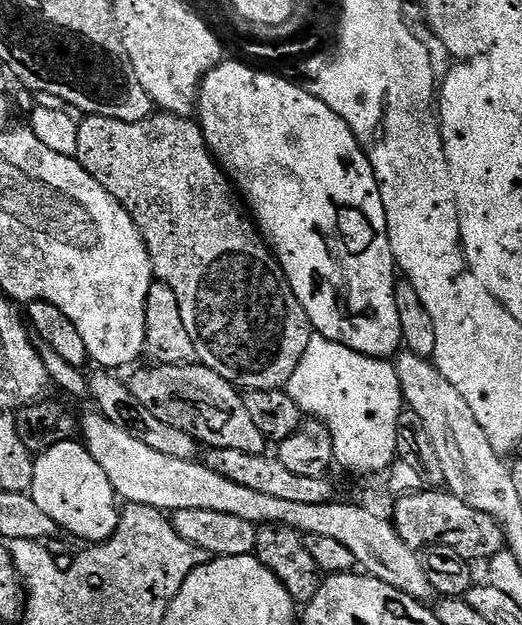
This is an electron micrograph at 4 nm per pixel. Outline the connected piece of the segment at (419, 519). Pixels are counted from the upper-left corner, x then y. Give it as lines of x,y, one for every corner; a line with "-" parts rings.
420,488
413,494
402,495
396,502
399,503
395,506
393,525
397,536
401,536
401,540
405,540
405,544
410,550
418,552
425,546
448,546
457,552
457,556
468,560
476,560
475,558
489,560
494,554
504,553
505,539
501,524
497,520
493,520
493,516
489,516
485,512
477,512
477,508
469,508
469,504
465,504
465,500
457,500
457,496
453,496
446,489

